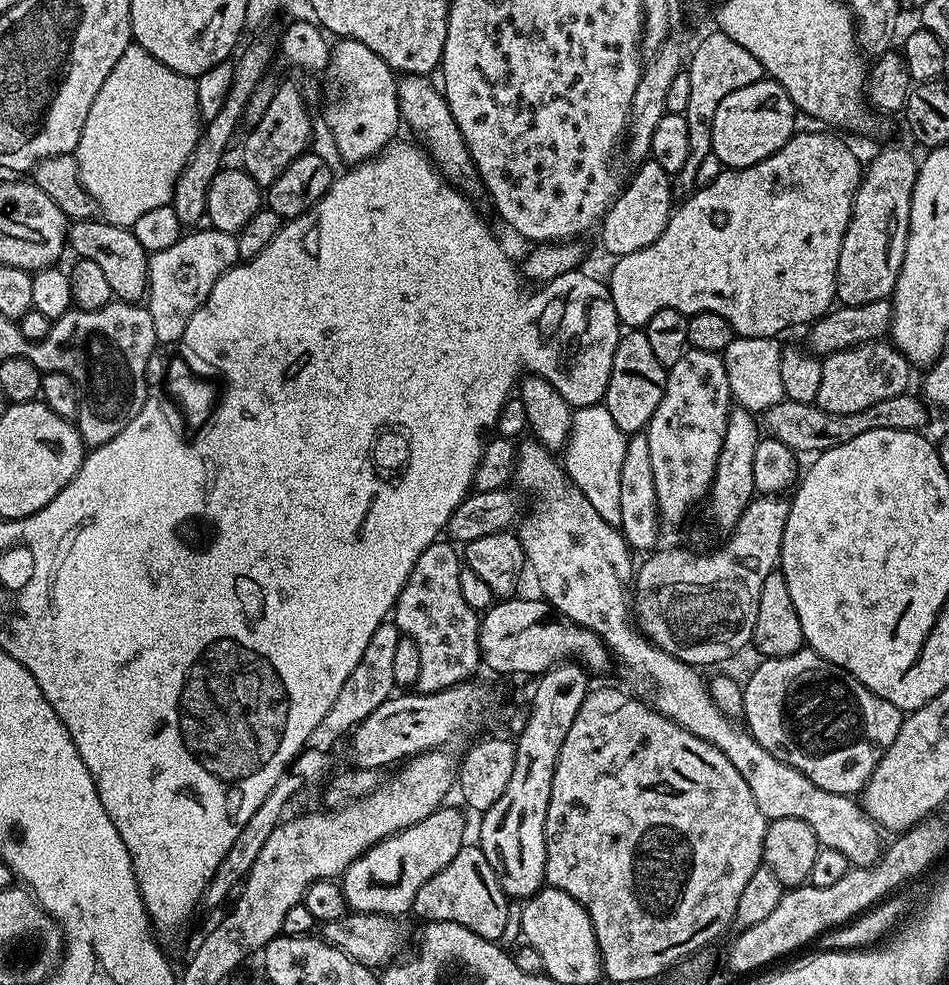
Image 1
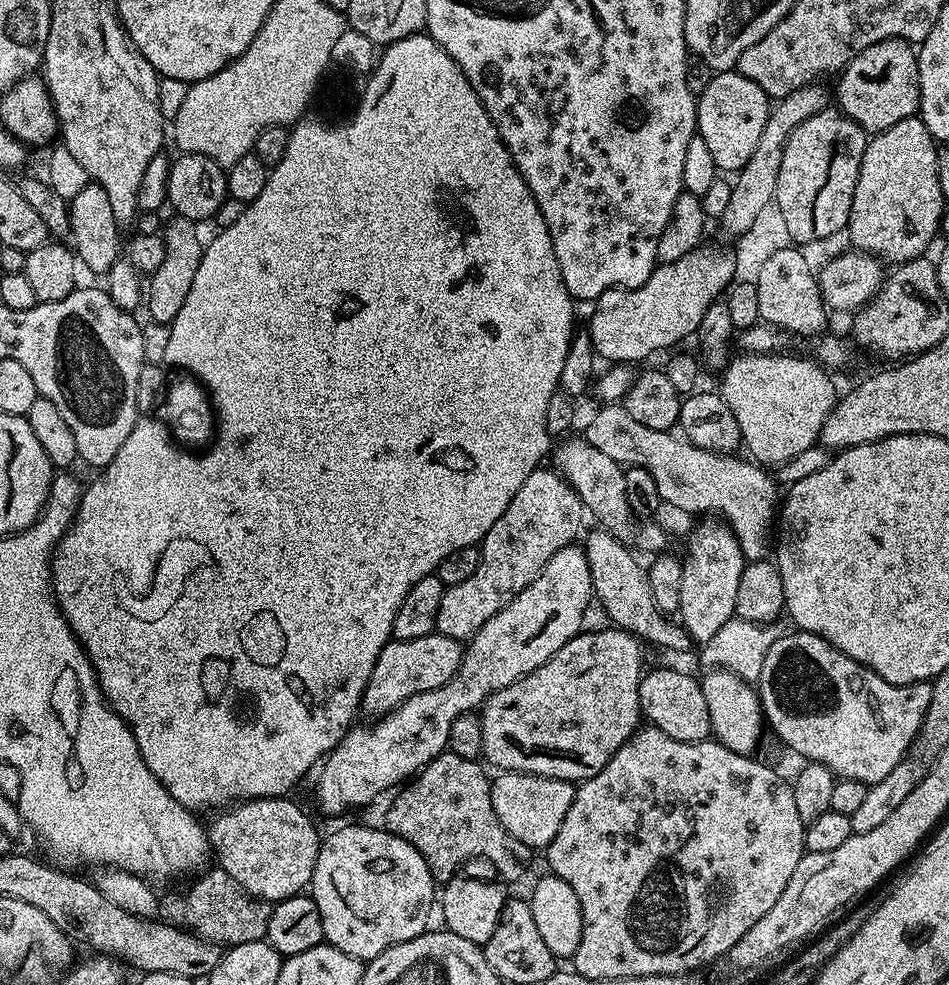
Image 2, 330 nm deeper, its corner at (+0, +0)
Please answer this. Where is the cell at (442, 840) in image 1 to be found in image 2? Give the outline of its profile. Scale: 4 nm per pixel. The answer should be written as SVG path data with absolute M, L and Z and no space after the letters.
M348 824L323 837L318 862L314 862L310 895L318 906L318 914L322 914L325 941L342 950L342 954L367 962L398 942L410 942L410 938L429 931L428 915L434 912L438 884L432 879L432 868L426 858L413 844L380 826L367 828L364 824Z

